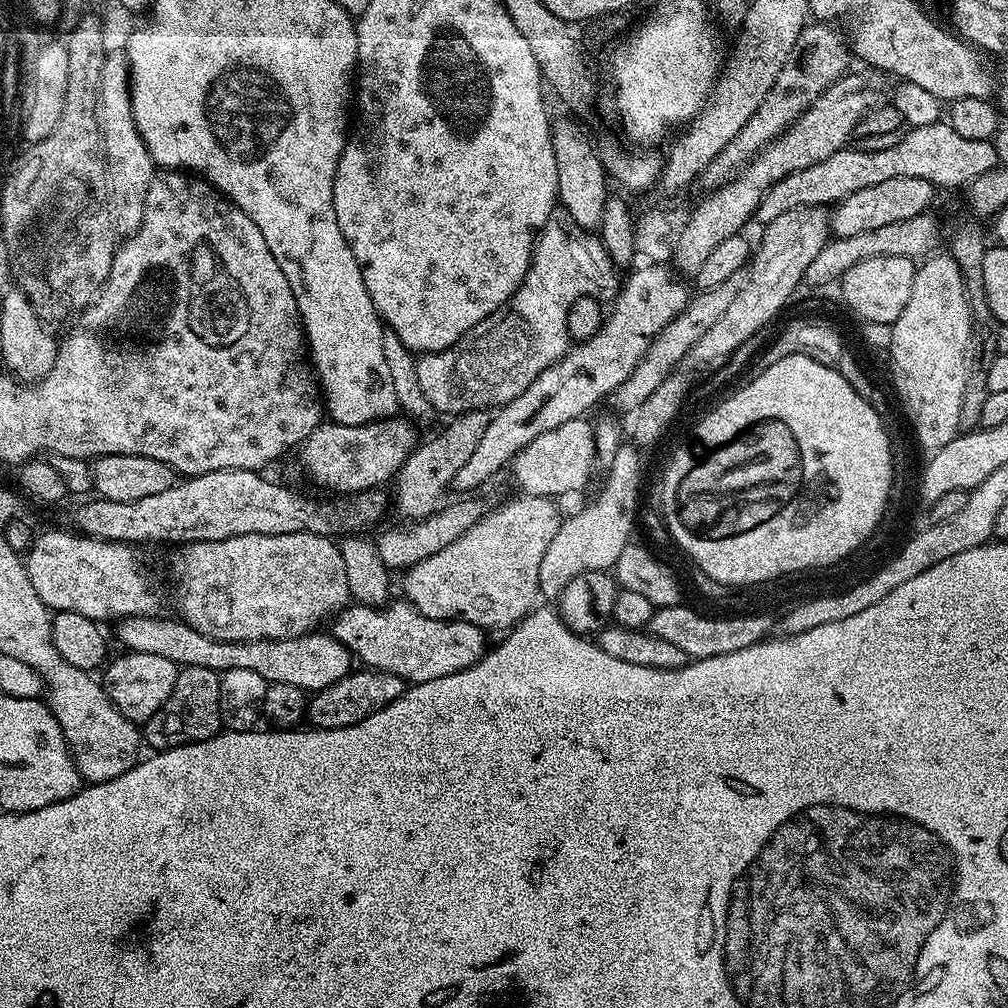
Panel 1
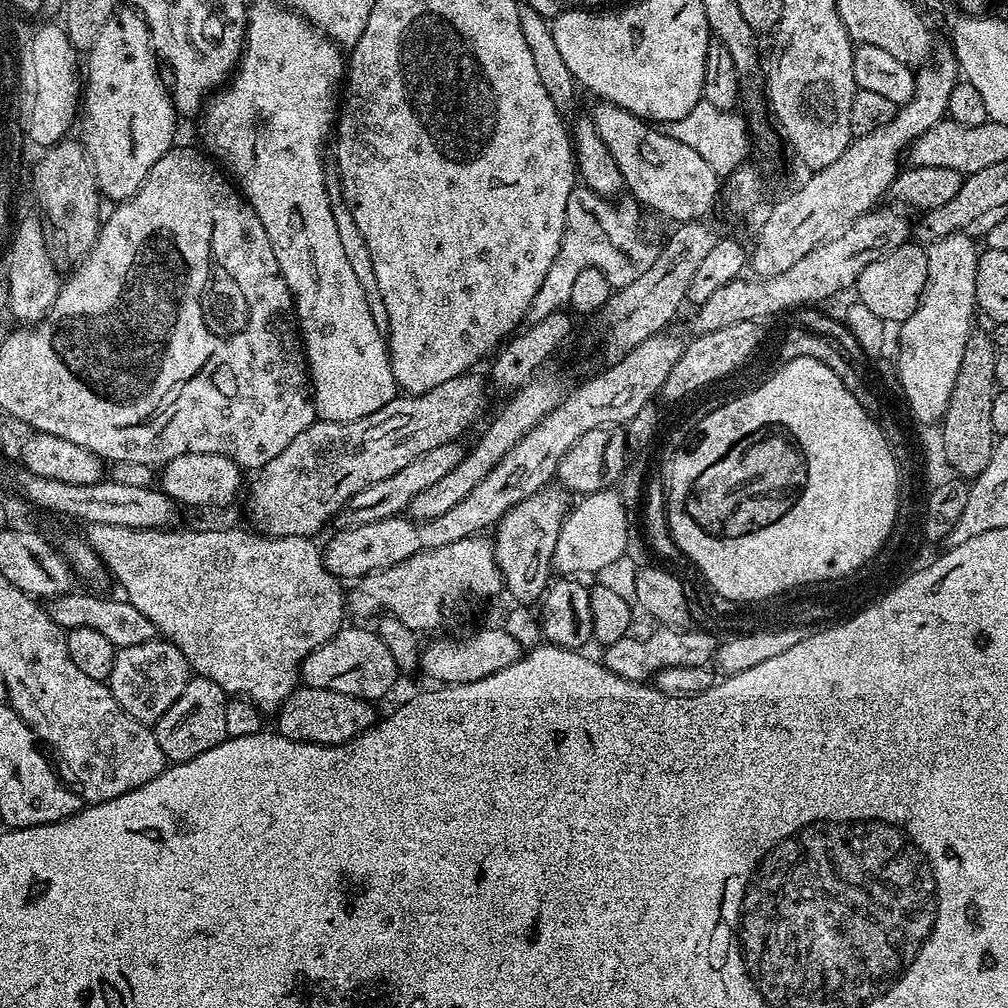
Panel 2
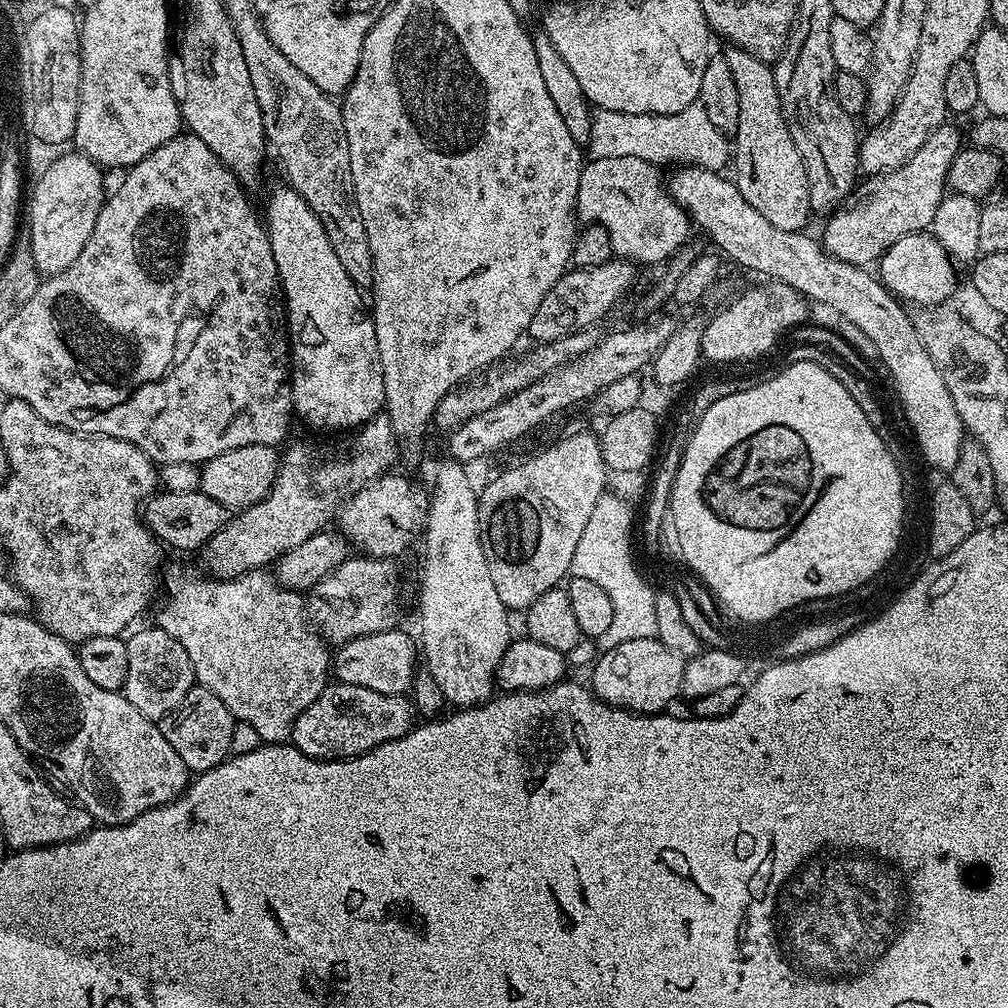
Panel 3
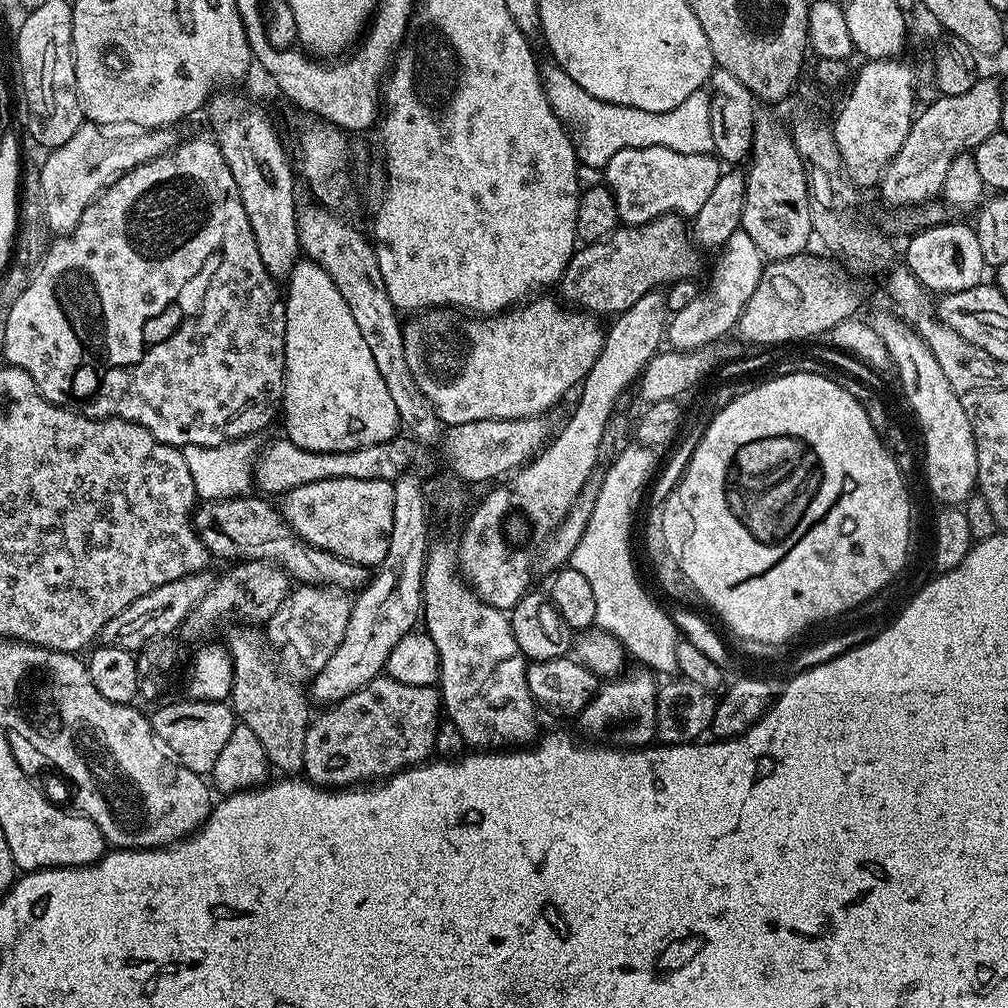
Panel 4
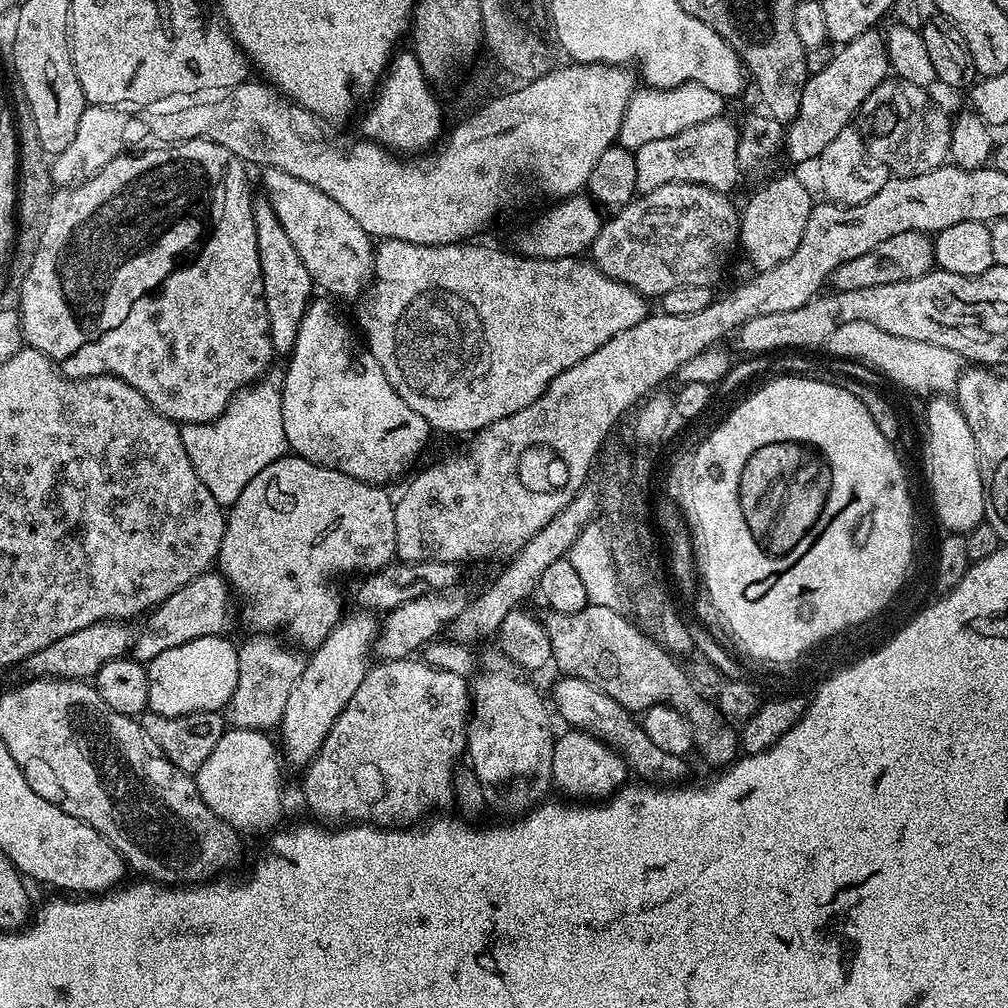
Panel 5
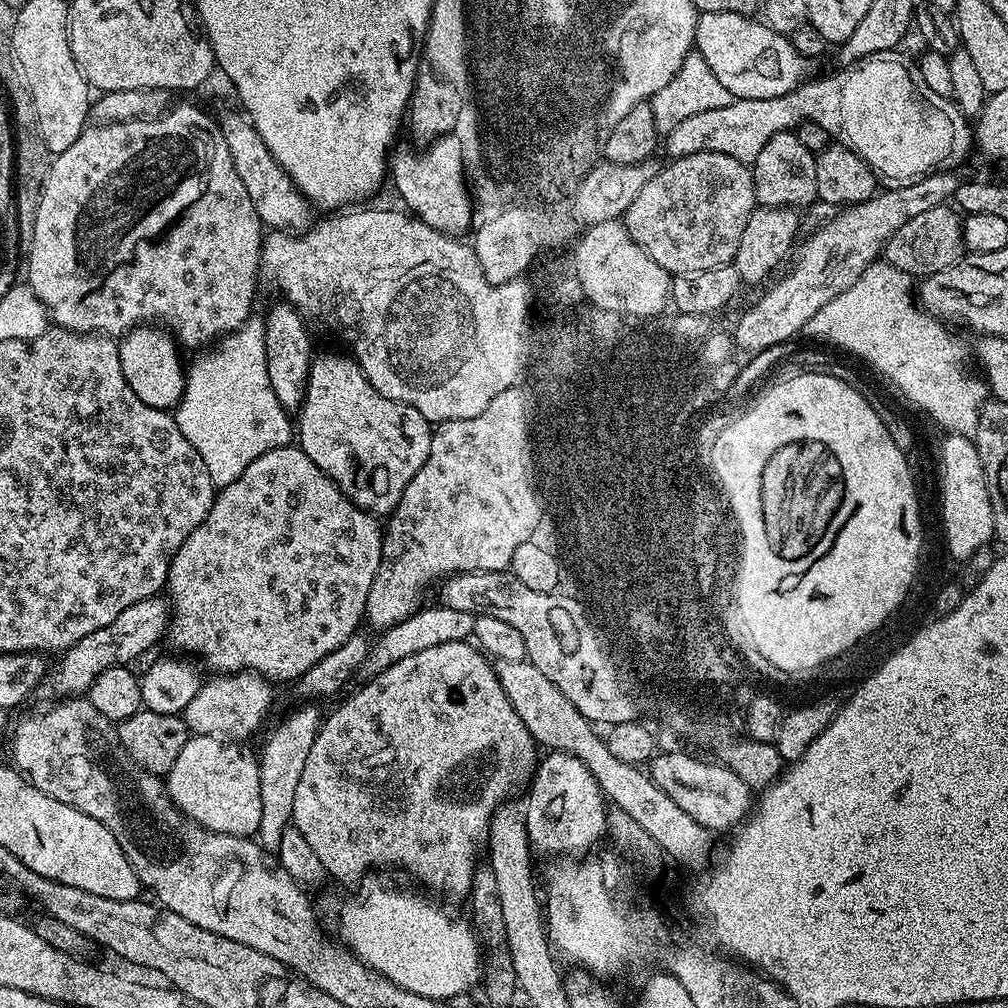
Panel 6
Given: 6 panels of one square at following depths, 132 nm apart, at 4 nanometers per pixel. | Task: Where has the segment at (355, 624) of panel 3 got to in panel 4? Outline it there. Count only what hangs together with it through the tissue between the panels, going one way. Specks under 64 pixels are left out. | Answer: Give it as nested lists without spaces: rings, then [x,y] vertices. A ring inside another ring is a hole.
[[[317,584],[296,586],[289,591],[286,602],[278,606],[268,623],[272,626],[272,632],[276,632],[276,636],[280,636],[280,628],[288,632],[288,624],[292,624],[292,628],[300,624],[300,636],[304,636],[304,652],[296,650],[294,660],[300,663],[308,674],[315,674],[322,670],[322,666],[326,666],[326,662],[330,662],[334,650],[338,650],[346,634],[346,626],[350,622],[353,603],[353,597],[349,593],[339,592],[336,588],[323,588]],[[304,624],[308,624],[308,628],[304,628]],[[308,636],[312,636],[312,644],[308,644]]]

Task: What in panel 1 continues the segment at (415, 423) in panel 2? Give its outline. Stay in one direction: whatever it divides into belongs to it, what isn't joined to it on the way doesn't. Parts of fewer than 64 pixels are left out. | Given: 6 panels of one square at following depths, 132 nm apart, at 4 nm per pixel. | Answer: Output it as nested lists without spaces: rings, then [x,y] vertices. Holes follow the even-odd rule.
[[[389,418],[387,420],[375,420],[373,424],[359,424],[358,426],[342,426],[331,422],[322,422],[304,440],[298,455],[304,463],[304,468],[320,484],[333,488],[340,494],[353,492],[366,492],[370,488],[380,488],[384,483],[391,481],[400,471],[406,458],[412,453],[412,449],[418,443],[416,437],[417,425],[407,418]]]

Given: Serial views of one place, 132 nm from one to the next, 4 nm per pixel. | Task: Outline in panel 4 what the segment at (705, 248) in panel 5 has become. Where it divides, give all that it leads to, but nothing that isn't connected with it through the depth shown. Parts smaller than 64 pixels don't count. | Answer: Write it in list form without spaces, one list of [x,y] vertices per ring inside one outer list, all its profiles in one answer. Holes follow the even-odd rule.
[[[679,215],[659,216],[657,220],[652,220],[648,224],[621,226],[596,244],[577,247],[559,281],[558,289],[560,288],[561,292],[559,295],[577,309],[600,318],[605,318],[604,316],[612,318],[634,306],[634,302],[638,302],[642,294],[663,289],[676,280],[695,277],[697,275],[695,272],[700,268],[699,254],[701,255],[690,235],[689,225]]]

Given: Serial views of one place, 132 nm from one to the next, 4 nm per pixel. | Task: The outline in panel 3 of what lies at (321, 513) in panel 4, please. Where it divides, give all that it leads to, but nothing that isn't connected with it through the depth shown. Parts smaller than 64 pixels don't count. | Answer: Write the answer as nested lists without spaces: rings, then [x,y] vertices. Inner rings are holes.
[[[385,474],[358,490],[338,509],[338,531],[353,549],[373,560],[400,558],[412,542],[412,535],[424,527],[422,510],[427,509],[429,497],[424,496],[404,476]]]

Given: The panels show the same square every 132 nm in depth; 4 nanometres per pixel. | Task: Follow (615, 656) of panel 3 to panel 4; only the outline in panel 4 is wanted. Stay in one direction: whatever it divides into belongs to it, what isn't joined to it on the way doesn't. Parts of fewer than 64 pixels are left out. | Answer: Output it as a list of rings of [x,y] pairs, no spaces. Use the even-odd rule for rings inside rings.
[[[625,671],[623,674],[601,683],[597,687],[595,698],[581,710],[578,717],[581,730],[588,735],[585,737],[596,738],[592,736],[604,736],[608,732],[607,743],[625,750],[649,747],[657,739],[657,677],[651,671],[639,671]]]

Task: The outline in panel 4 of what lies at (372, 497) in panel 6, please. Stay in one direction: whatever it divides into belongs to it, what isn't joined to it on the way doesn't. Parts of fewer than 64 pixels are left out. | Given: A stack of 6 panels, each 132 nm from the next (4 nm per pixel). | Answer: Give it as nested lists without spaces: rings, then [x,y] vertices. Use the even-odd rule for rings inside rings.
[[[301,258],[294,266],[291,276],[286,281],[286,299],[284,300],[284,313],[286,314],[286,342],[284,343],[284,398],[282,401],[282,420],[284,416],[283,435],[294,446],[302,446],[302,450],[315,452],[349,452],[358,450],[362,446],[370,446],[378,442],[392,440],[401,431],[400,415],[394,406],[394,398],[390,398],[390,390],[386,390],[386,382],[382,382],[382,374],[378,374],[378,366],[374,357],[370,355],[370,346],[362,338],[362,330],[358,330],[358,322],[354,322],[354,314],[350,314],[350,306],[346,306],[346,298],[334,286],[334,278],[322,270],[313,260]]]

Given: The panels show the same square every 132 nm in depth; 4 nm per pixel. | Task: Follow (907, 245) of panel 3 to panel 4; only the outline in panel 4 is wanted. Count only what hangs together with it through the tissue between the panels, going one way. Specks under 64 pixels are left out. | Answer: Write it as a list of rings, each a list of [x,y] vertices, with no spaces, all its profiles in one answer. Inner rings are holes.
[[[971,223],[968,224],[935,224],[933,228],[922,228],[911,237],[902,256],[903,263],[922,282],[922,286],[933,294],[970,290],[984,279],[986,265],[982,256],[978,234]]]

